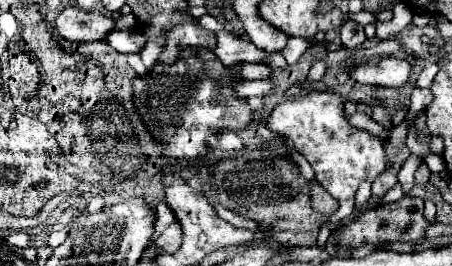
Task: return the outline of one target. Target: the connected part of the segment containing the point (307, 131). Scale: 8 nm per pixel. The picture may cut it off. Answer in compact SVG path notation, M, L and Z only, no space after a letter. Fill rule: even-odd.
M312 90L298 100L276 104L266 120L266 126L274 134L294 142L294 148L312 164L316 180L340 202L339 209L319 229L317 246L324 248L331 235L331 227L352 214L358 186L362 182L374 182L380 174L388 172L390 162L384 152L384 140L368 130L350 126L342 96L320 90Z

